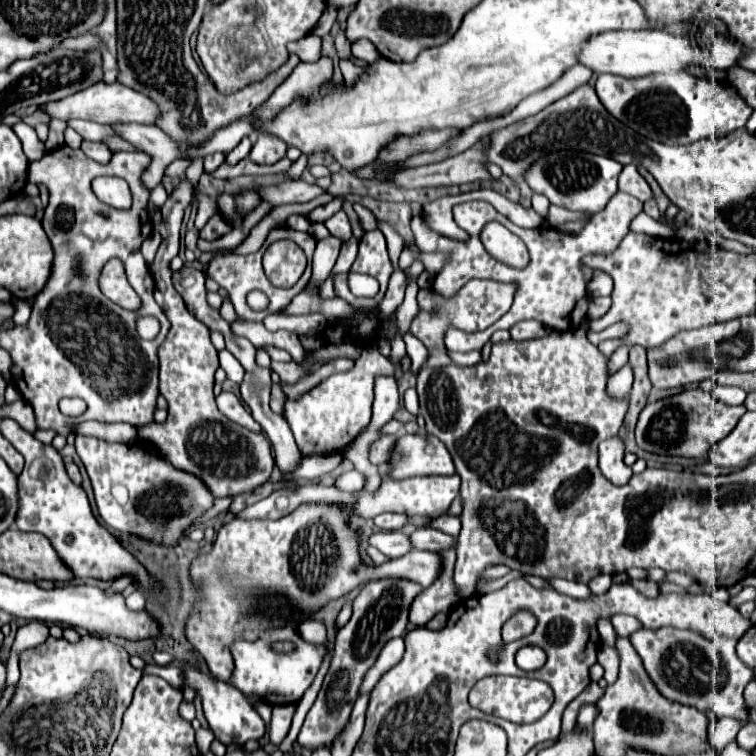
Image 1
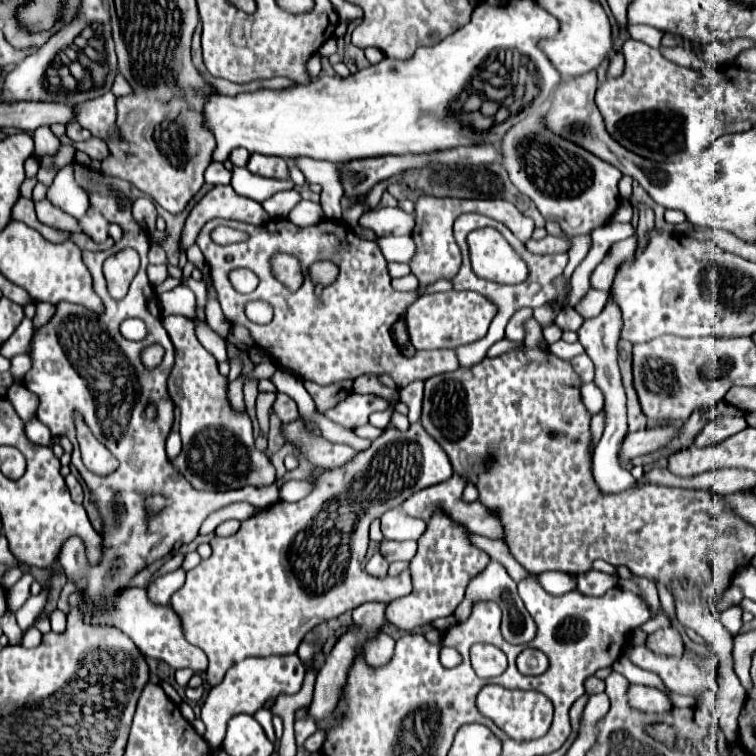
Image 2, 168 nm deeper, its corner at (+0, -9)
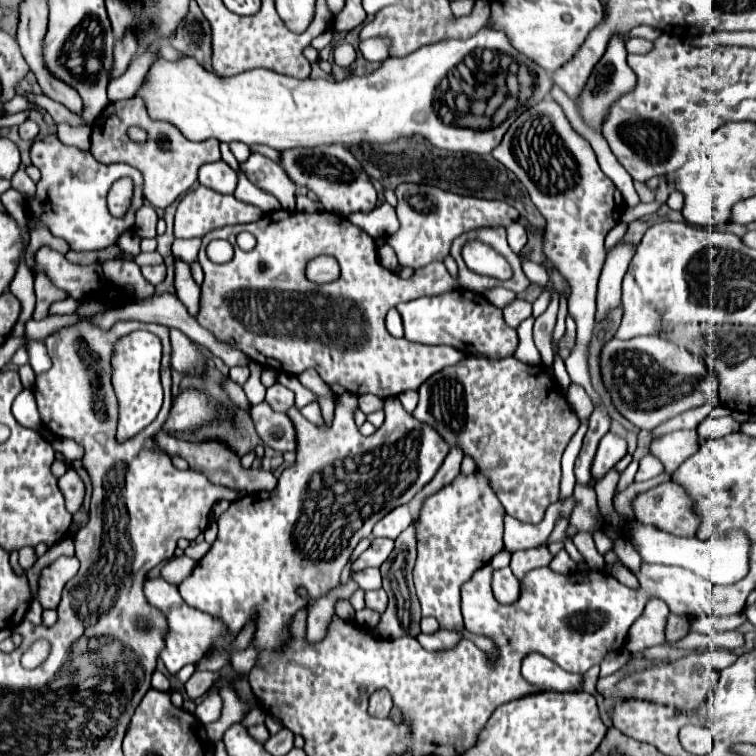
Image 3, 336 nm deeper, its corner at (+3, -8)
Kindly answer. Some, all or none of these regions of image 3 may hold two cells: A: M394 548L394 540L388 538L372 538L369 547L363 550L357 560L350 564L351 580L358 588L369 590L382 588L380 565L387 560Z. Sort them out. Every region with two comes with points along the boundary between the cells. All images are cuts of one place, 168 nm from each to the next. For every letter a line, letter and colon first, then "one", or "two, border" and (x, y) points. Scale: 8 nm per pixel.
A: two, border (378, 567), (371, 565), (351, 571)

